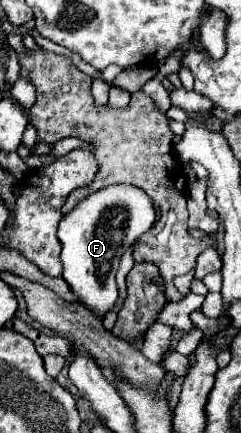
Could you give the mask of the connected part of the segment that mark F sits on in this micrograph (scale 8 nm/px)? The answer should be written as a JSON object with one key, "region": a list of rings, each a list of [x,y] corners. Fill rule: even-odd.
{"region":[[[115,183],[103,191],[95,191],[79,201],[67,215],[63,215],[57,237],[61,241],[61,261],[63,279],[69,283],[71,291],[103,319],[117,303],[119,291],[115,283],[115,273],[119,269],[119,259],[129,249],[137,237],[149,231],[155,223],[155,207],[139,187],[129,187],[127,183]]]}

